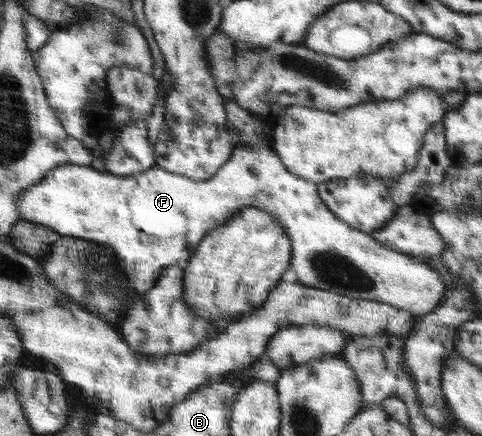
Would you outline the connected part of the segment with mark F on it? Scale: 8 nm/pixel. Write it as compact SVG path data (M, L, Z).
M261 144L236 147L229 160L207 181L193 181L184 174L173 174L157 166L143 173L122 177L94 170L91 166L65 163L53 168L43 182L27 188L17 200L20 221L48 226L60 236L108 245L123 264L124 274L138 294L145 293L154 285L163 267L186 263L211 230L239 214L243 208L259 208L282 222L291 244L290 267L295 270L298 282L304 285L333 291L347 298L383 302L417 318L433 312L445 300L447 290L442 278L427 260L419 262L405 253L390 250L371 238L370 234L349 226L333 215L319 198L317 185L290 174L276 151Z

